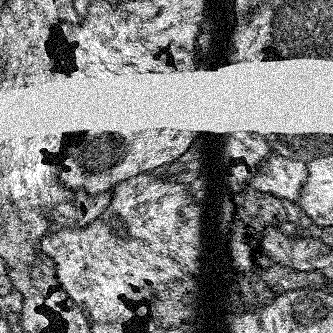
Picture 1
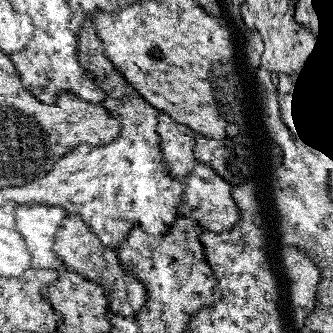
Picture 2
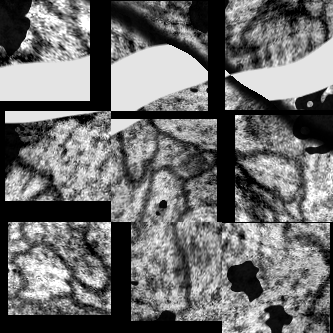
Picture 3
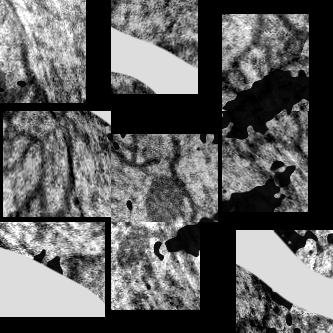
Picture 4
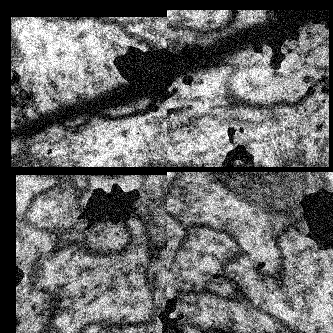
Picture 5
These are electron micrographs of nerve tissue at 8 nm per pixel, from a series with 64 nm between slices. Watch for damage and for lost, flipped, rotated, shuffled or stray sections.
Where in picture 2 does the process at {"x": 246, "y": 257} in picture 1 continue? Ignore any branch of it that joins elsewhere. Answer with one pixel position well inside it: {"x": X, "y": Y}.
{"x": 81, "y": 253}

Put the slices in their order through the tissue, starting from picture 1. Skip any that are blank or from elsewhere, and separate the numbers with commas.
1, 4, 5, 3, 2

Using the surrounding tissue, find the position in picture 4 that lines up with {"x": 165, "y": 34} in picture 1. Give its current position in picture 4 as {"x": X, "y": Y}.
{"x": 45, "y": 16}

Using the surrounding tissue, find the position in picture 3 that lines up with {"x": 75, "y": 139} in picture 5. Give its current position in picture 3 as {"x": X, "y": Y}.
{"x": 271, "y": 36}

